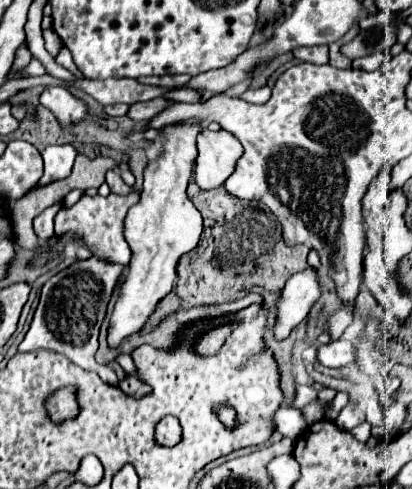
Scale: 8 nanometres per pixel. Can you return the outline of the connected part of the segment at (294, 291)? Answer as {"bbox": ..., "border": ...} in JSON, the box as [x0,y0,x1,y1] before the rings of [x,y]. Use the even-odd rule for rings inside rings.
{"bbox":[276,267,320,339],"border":[[[308,267],[300,273],[294,273],[284,285],[282,297],[278,301],[278,323],[276,337],[284,339],[288,333],[308,315],[312,305],[320,299],[320,275],[318,269]]]}

